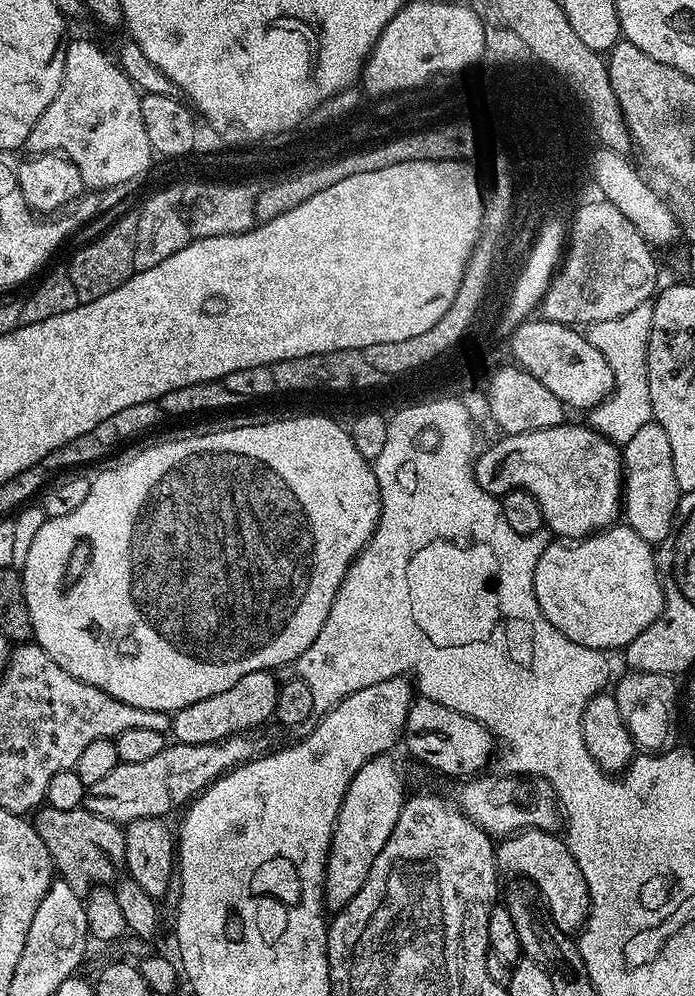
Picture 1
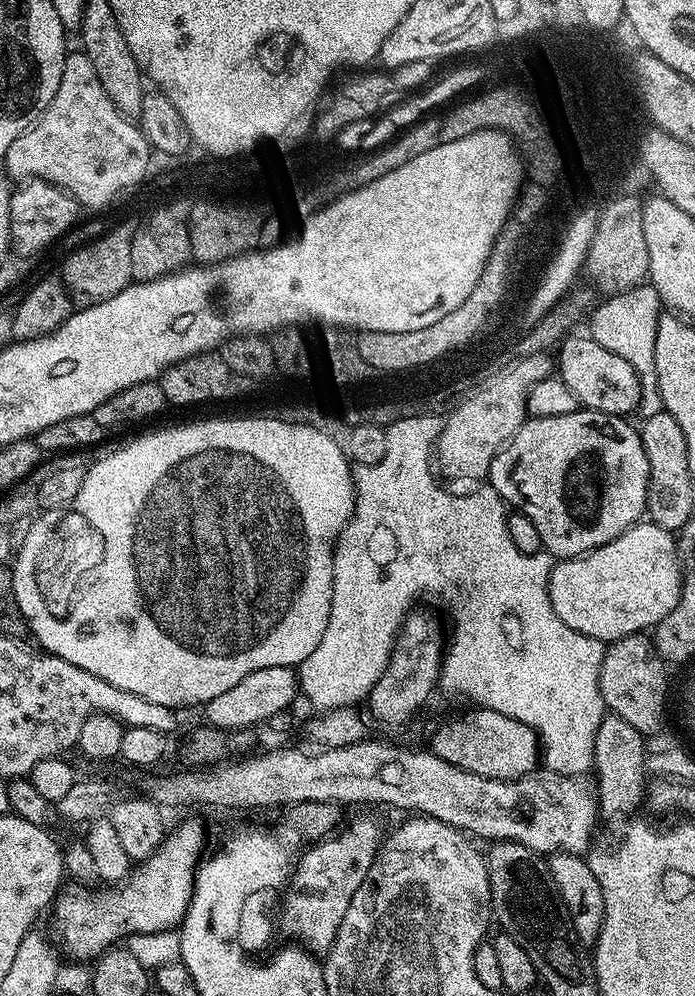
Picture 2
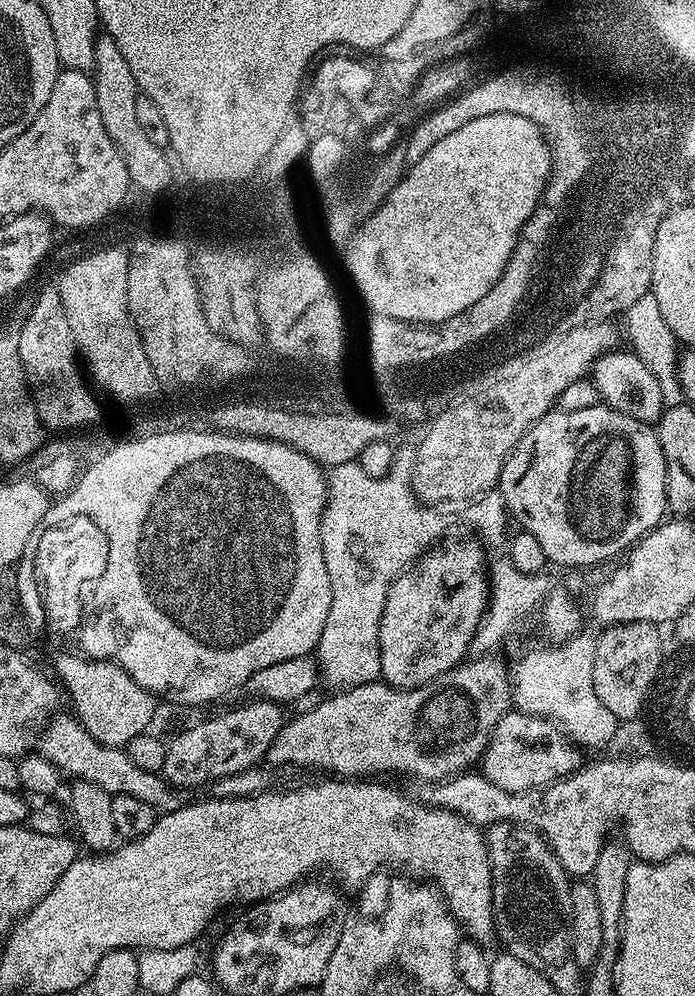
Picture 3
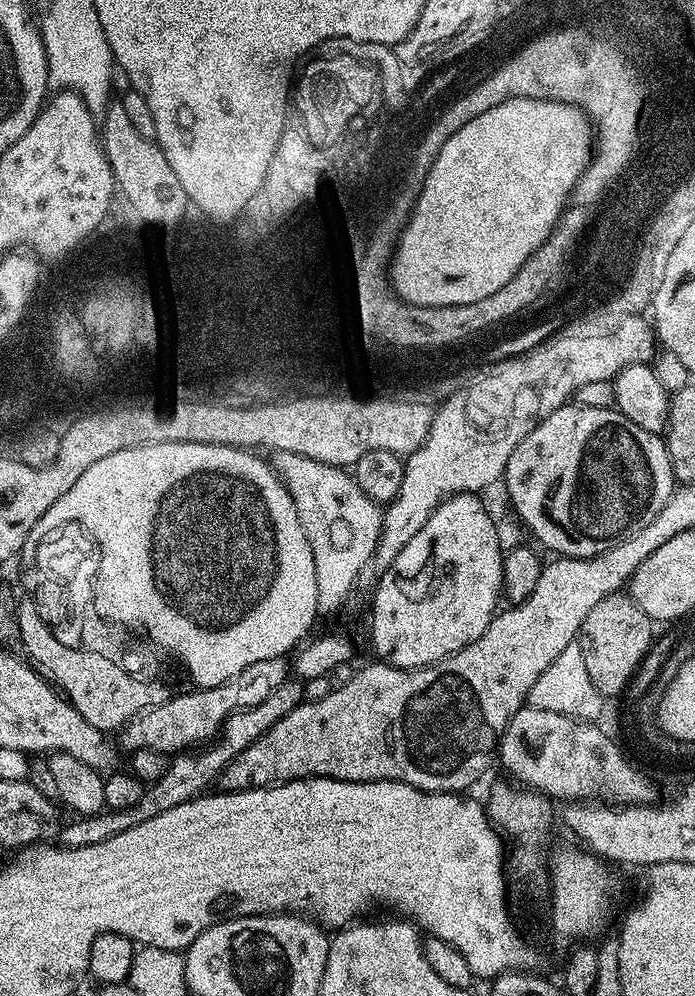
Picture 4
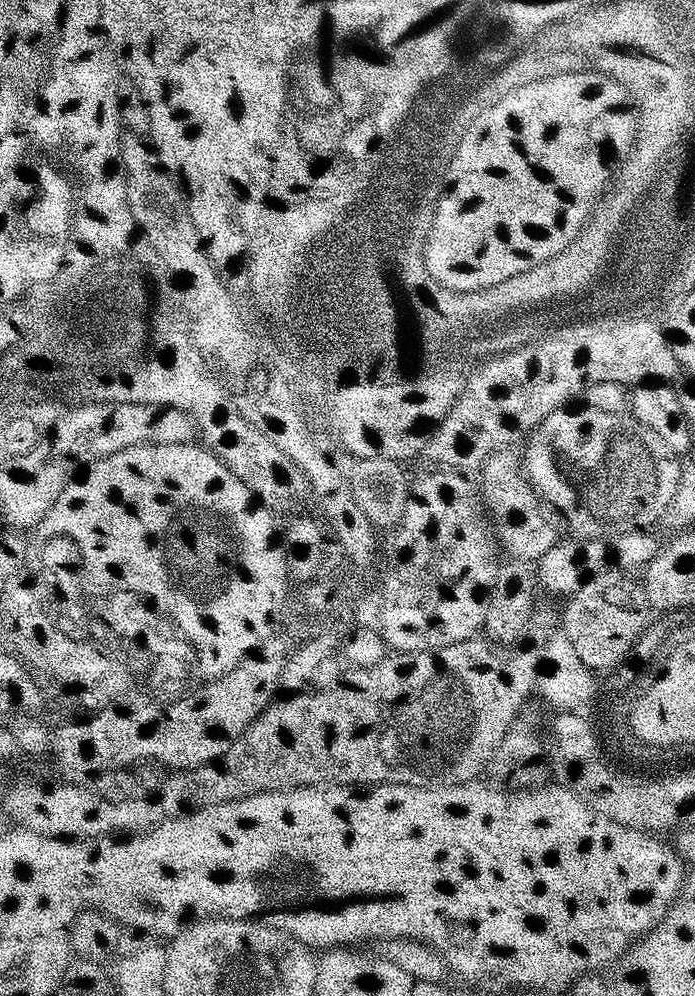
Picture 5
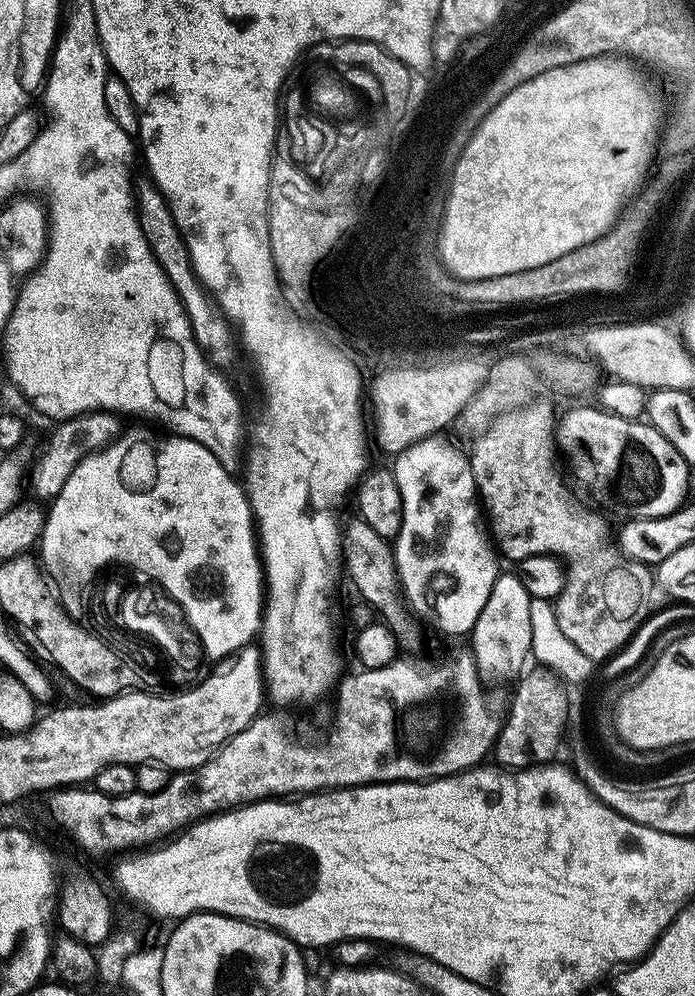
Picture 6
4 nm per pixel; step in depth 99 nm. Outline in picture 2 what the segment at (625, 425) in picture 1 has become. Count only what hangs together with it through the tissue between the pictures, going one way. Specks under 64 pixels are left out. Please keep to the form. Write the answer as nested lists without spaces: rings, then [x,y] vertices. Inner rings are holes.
[[[643,282],[628,292],[611,295],[601,299],[596,309],[591,309],[592,321],[587,331],[590,339],[598,342],[610,354],[618,354],[618,358],[626,358],[630,366],[640,375],[640,406],[639,411],[645,417],[653,416],[661,411],[660,391],[658,390],[658,374],[654,370],[654,338],[658,334],[658,322],[662,315],[662,305],[658,290],[654,290],[651,283]]]

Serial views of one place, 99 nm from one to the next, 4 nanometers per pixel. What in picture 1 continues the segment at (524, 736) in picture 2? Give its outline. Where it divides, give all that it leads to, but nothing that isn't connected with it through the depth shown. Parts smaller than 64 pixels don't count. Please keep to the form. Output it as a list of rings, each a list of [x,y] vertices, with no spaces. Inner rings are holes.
[[[423,698],[413,699],[410,710],[406,714],[406,726],[402,737],[403,747],[408,747],[408,752],[416,760],[421,760],[428,768],[437,768],[448,776],[460,776],[459,778],[472,778],[483,773],[488,764],[488,759],[494,756],[494,737],[482,722],[470,718],[453,708],[442,706],[433,700]]]

